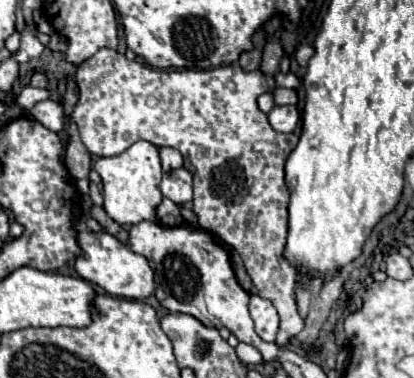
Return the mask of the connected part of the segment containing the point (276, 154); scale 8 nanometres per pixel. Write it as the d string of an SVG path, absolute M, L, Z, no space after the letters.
M99 49L91 59L83 61L75 73L79 85L79 101L71 113L77 123L81 141L99 157L113 157L123 153L135 141L143 139L157 147L169 145L181 151L185 169L193 173L193 211L203 229L217 233L243 259L245 269L257 287L259 295L269 299L281 317L281 329L275 344L287 345L303 325L297 325L295 289L301 277L301 267L285 259L283 247L287 243L287 205L289 189L285 185L285 161L295 149L299 137L295 133L277 133L271 129L267 115L259 111L257 97L275 89L275 79L257 71L245 73L239 65L221 65L212 69L180 69L162 71L145 63L129 61L115 49Z

